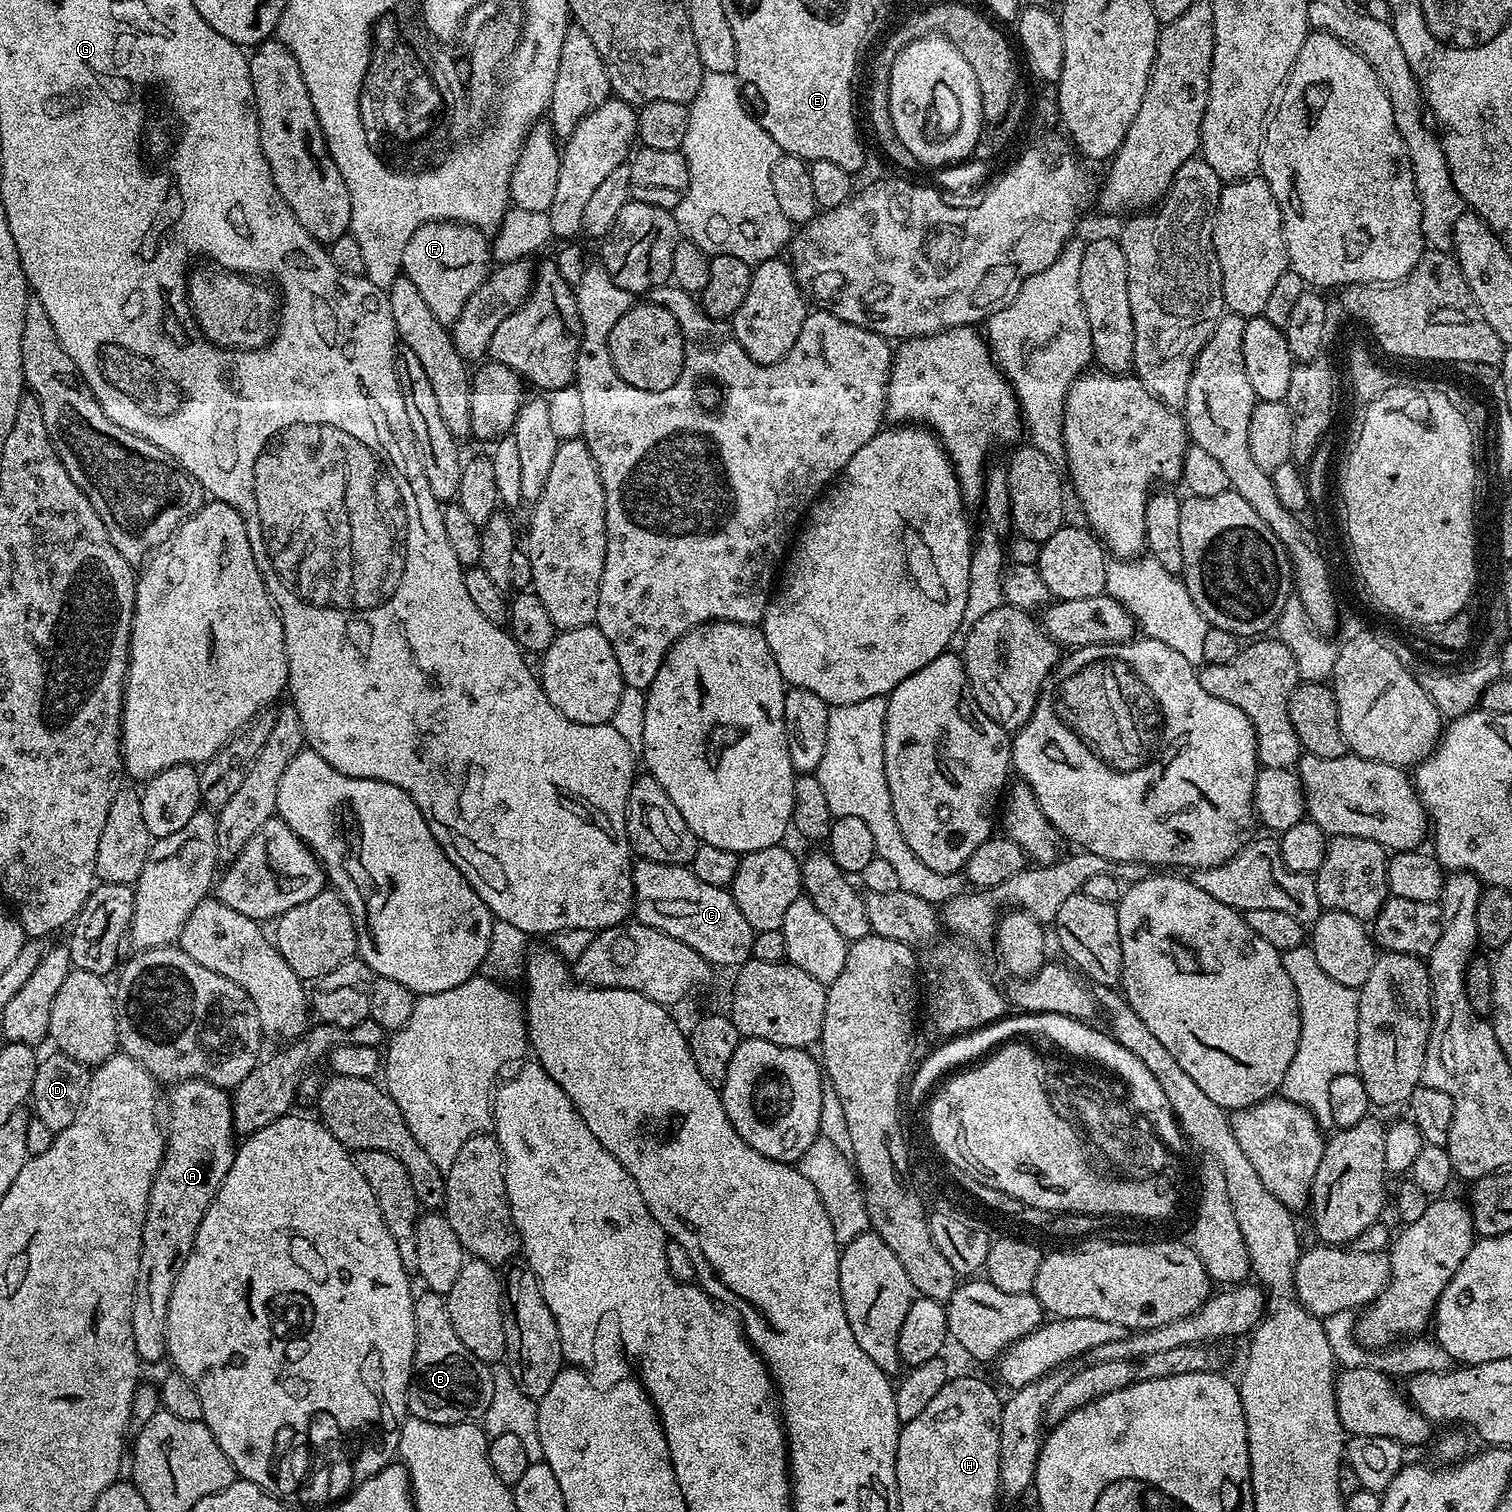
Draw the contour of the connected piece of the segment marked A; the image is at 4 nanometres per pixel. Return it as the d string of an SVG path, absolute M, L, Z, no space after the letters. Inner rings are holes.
M193 1079L182 1080L171 1090L173 1092L168 1096L168 1104L166 1096L166 1112L168 1108L169 1114L172 1115L172 1129L170 1127L167 1129L164 1160L150 1186L146 1222L142 1226L140 1239L140 1269L136 1279L136 1300L132 1304L134 1350L145 1365L156 1364L160 1359L162 1361L165 1359L168 1351L168 1311L174 1282L186 1258L190 1258L192 1243L198 1234L198 1226L202 1222L204 1212L216 1196L216 1191L222 1186L234 1162L238 1147L238 1133L232 1126L232 1098L225 1089L212 1085L204 1079Z

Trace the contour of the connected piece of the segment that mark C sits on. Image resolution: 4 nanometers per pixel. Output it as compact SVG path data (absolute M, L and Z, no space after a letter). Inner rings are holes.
M642 859L632 865L632 885L634 916L639 923L670 934L670 938L678 938L678 942L686 942L686 946L698 950L713 966L739 966L750 959L754 933L728 888L702 882L691 867Z

